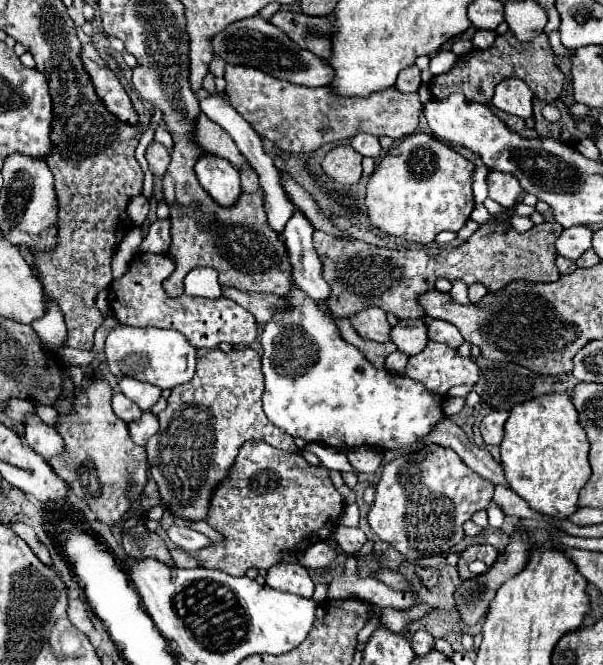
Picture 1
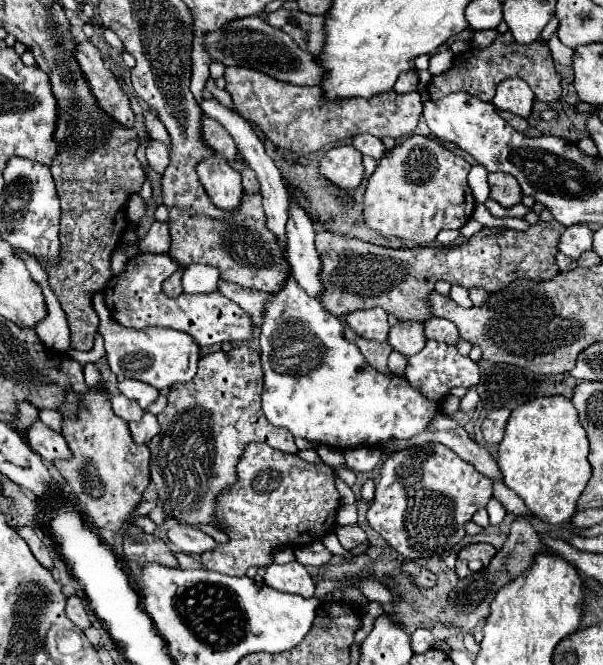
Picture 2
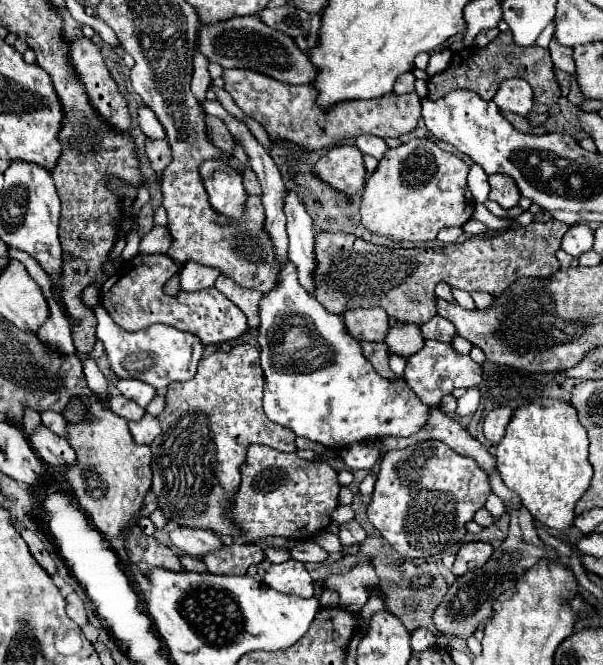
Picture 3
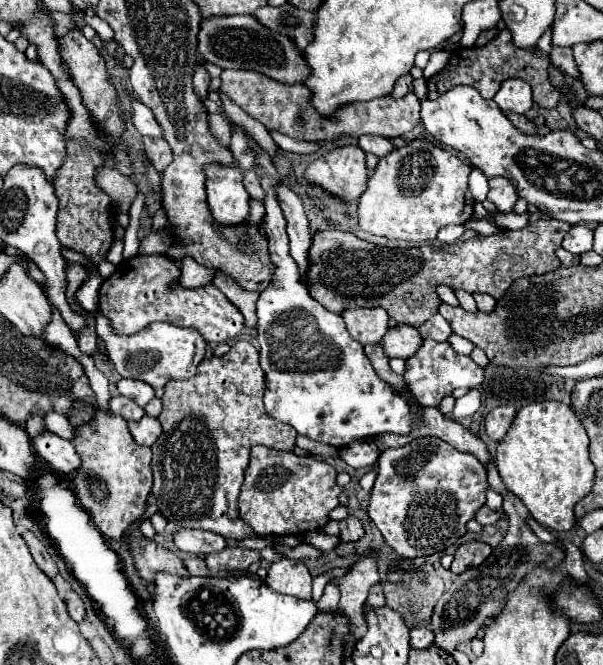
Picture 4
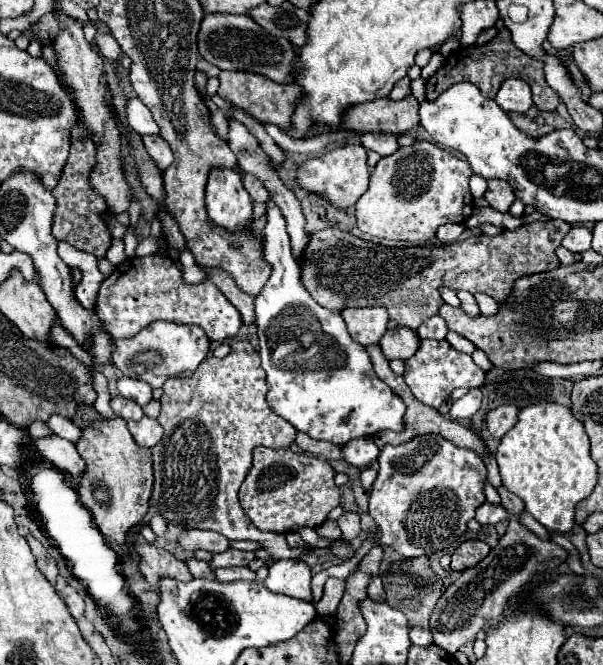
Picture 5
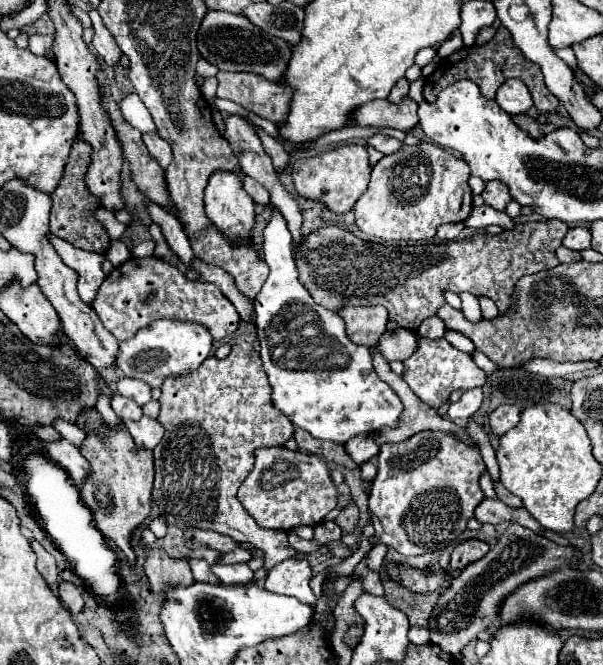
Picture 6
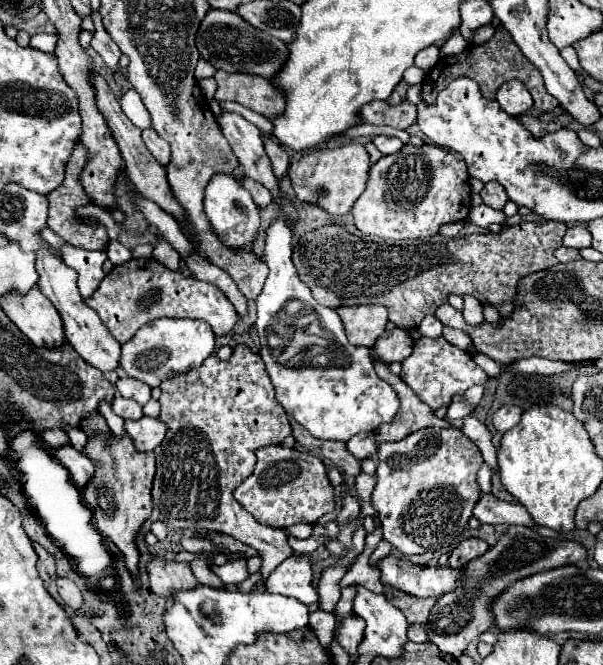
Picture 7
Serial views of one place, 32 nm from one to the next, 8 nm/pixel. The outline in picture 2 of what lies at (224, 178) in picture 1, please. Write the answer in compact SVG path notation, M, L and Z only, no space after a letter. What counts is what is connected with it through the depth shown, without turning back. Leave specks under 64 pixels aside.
M210 156L196 166L196 172L210 200L218 208L234 210L240 204L244 196L240 172L228 160L224 160L222 156Z

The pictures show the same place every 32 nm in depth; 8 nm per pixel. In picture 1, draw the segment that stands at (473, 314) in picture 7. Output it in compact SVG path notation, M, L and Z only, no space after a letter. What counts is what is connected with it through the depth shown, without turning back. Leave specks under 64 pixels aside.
M454 280L454 282L452 282L450 296L452 296L456 302L460 302L460 304L470 304L470 300L468 300L468 286L466 286L462 280Z

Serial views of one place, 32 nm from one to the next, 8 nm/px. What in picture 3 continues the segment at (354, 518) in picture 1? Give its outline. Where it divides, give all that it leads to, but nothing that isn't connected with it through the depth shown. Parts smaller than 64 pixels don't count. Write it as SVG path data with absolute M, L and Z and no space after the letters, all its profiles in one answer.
M339 505L336 508L336 510L332 513L332 520L339 524L349 522L353 520L354 517L355 517L355 512L349 505L347 506Z

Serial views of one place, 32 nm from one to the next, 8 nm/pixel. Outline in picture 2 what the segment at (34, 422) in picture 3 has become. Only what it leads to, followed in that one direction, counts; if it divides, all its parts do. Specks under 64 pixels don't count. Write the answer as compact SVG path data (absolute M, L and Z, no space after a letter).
M20 402L20 404L16 404L16 414L14 414L14 418L16 418L18 428L26 430L26 428L30 426L30 422L32 422L34 418L38 418L38 410L36 410L34 406L26 404L26 402Z

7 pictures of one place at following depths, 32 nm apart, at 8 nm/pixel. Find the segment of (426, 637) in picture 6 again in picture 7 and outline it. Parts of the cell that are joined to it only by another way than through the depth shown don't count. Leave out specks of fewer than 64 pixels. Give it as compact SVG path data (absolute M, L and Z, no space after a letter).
M410 624L410 628L408 628L408 640L416 642L416 644L428 642L428 632L420 624Z

